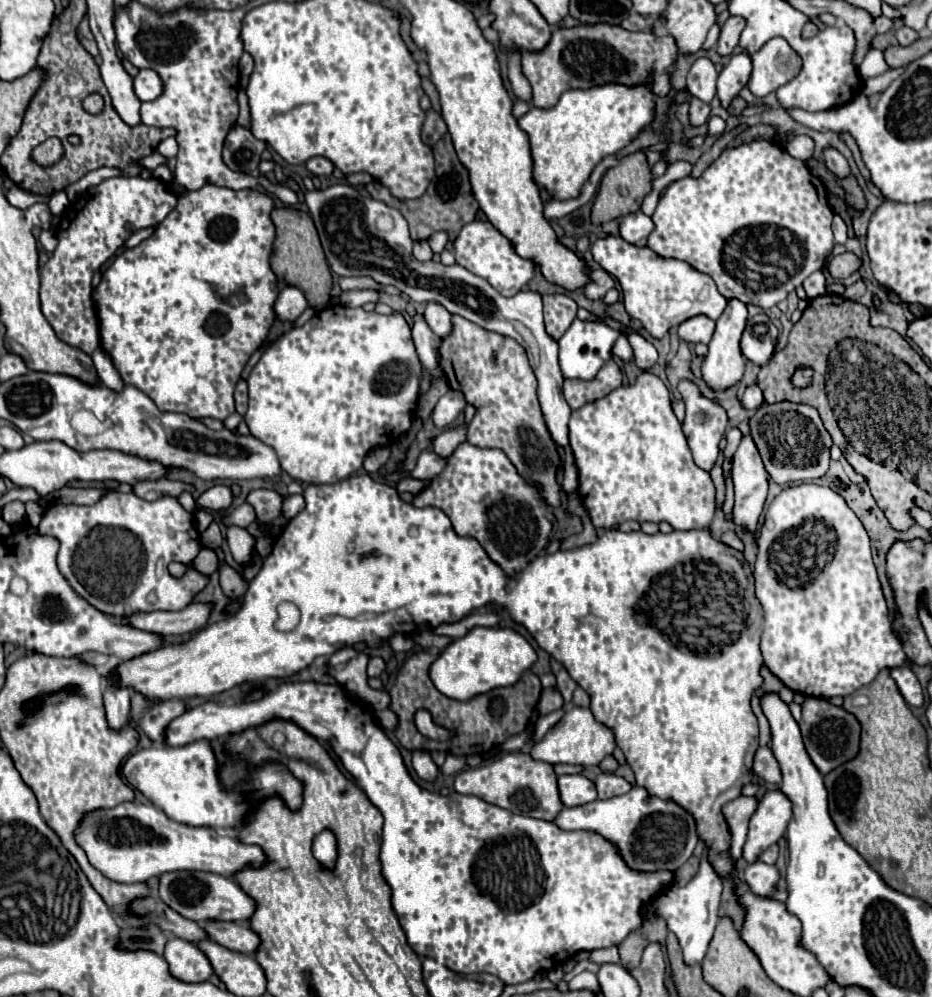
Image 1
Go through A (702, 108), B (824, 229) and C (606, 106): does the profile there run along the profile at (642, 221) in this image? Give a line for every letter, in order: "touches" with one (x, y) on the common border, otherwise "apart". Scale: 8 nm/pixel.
A: apart
B: touches (651, 231)
C: apart

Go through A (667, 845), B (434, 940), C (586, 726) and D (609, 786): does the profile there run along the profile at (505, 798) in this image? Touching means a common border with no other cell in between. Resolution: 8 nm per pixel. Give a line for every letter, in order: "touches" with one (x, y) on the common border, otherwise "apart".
A: touches (559, 813)
B: touches (503, 807)
C: touches (540, 759)
D: apart

